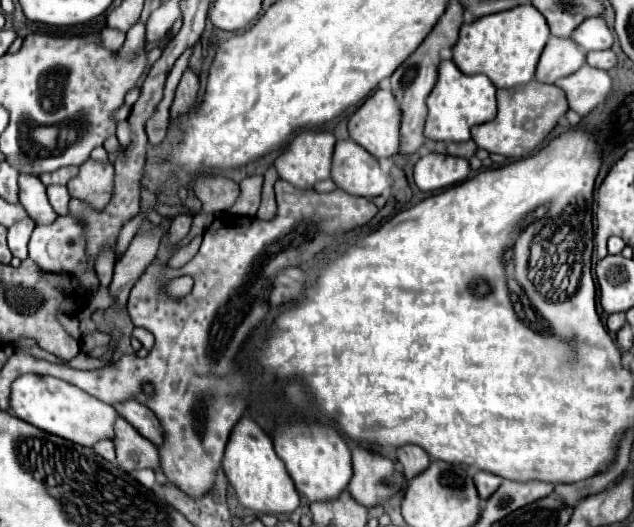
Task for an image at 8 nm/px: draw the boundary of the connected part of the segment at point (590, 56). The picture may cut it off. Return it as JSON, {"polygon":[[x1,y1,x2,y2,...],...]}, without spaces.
{"polygon":[[600,50,600,52,588,52,586,54,586,64,600,68,600,70,610,70,616,66,616,54,612,50]]}

